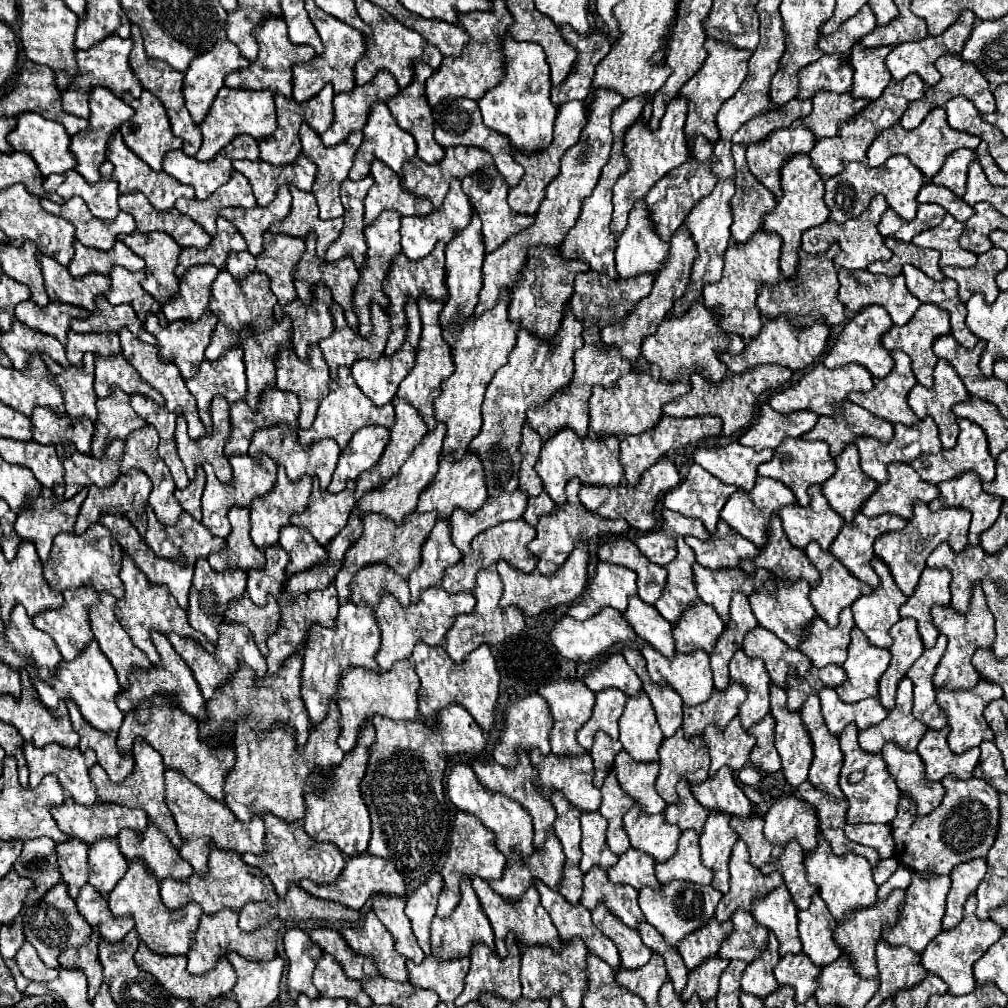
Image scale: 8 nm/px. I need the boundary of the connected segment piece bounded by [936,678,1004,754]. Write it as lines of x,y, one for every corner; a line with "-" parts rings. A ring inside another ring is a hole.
980,678
978,686
970,688
970,690
938,690
936,694
936,700
940,704
940,708
948,714
948,724
950,724
950,734
948,734
948,746
952,752
956,754
962,754
974,746
980,746
980,742
984,740
992,740
994,734
992,730
988,728
982,712
984,708
996,700
996,698
1002,698
1002,688
994,682
986,682
984,678

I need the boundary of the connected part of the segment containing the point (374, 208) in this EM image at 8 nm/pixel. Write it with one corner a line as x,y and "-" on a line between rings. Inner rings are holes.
374,160
370,164
374,184
364,200
364,222
372,224
382,210
398,210
402,216
428,216
434,210
428,198
418,198
400,186
398,174
384,162

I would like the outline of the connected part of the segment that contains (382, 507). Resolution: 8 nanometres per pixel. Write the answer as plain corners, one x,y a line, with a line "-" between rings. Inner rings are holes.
436,426
434,430
430,430
422,442
410,452
410,458
402,464
400,472
396,474
396,478
386,480
382,486
378,486
378,490
368,490
360,500
358,500
358,514
360,518
368,512
378,512
384,514
388,518
392,518
396,524
402,524
404,516
416,510
418,504
418,496
420,492
432,482
436,470
438,470
438,462
440,462
440,454
442,454
442,440
446,436
446,426

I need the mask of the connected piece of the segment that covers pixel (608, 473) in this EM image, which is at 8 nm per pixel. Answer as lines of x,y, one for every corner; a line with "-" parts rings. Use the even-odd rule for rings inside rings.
558,430
558,434
544,440
536,472
544,482
544,490
550,494
550,498
556,504
564,504
564,488
570,478
578,476
582,484
596,484
596,486
618,486
624,480
624,470
618,460
618,444
620,440
614,434
608,434
606,438
596,438
594,434
588,434
586,438
578,438
574,430

